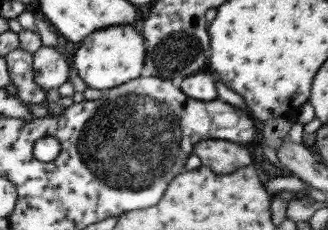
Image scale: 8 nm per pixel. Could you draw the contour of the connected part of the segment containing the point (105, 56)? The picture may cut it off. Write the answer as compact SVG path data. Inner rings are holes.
M137 25L108 27L108 29L93 31L81 39L71 62L86 88L108 90L139 76L140 69L143 67L144 47L144 38Z

